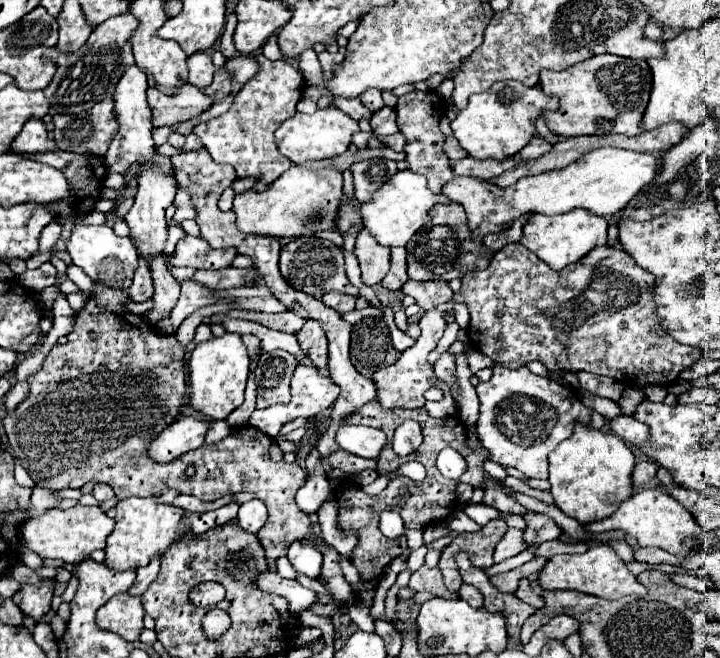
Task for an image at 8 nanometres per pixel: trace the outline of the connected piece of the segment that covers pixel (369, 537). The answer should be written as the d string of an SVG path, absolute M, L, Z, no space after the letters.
M352 486L352 488L344 488L340 490L340 498L338 498L338 526L342 530L354 530L358 536L358 546L352 552L351 562L358 570L358 576L362 582L368 580L379 579L384 568L394 560L394 556L402 554L406 550L406 536L400 536L396 540L388 540L380 528L380 512L376 512L372 506L380 506L382 502L378 498L368 498L360 488Z

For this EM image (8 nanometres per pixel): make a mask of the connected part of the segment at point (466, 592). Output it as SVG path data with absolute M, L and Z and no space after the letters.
M462 584L460 588L460 596L472 606L472 608L482 608L482 592L478 592L474 586L468 586L468 584Z

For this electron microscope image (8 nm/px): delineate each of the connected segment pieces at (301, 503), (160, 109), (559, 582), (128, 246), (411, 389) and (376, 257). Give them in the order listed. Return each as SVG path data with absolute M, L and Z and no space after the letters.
M312 442L312 450L306 456L308 480L306 480L304 488L300 488L298 494L296 494L296 504L306 514L314 514L332 492L330 486L328 486L326 470L322 468L320 462L322 462L322 456L318 456L318 448Z
M184 84L174 96L166 96L158 88L148 88L146 94L154 126L176 126L202 114L212 104L210 96L190 84Z
M608 544L588 548L584 554L552 556L546 562L546 566L542 568L538 582L544 590L576 590L576 592L600 596L606 600L618 600L618 598L628 596L628 594L646 596L646 588L636 580L636 576L632 576L628 572L626 564L618 558L618 554Z
M76 226L68 240L68 252L72 262L80 266L96 284L106 284L116 290L128 288L138 268L138 252L134 244L128 238L116 236L110 226Z
M426 310L426 314L422 316L420 320L420 328L422 328L422 334L420 338L416 340L416 344L408 350L402 352L402 356L392 364L392 366L386 366L386 368L380 368L374 376L372 376L372 382L376 386L376 400L384 406L384 408L422 408L426 398L424 398L424 392L430 390L436 382L436 376L434 376L434 368L432 364L428 362L428 354L436 348L438 340L442 338L444 334L444 328L446 328L446 320L442 318L444 314L438 312L438 310Z
M362 230L356 238L356 248L354 248L354 256L360 262L362 268L362 282L366 286L374 286L378 284L388 268L390 268L390 248L380 246L370 234L368 230Z

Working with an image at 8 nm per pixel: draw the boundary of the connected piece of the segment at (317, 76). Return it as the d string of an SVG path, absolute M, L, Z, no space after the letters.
M314 50L302 52L302 56L300 56L300 70L302 70L302 74L304 74L308 84L316 84L316 86L326 88L326 80L322 78L322 70L320 70L320 64L318 64L318 58L316 58Z

